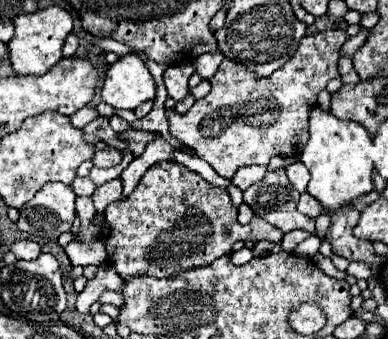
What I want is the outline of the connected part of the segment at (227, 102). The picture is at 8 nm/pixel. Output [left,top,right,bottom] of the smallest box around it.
[167,30,347,180]

